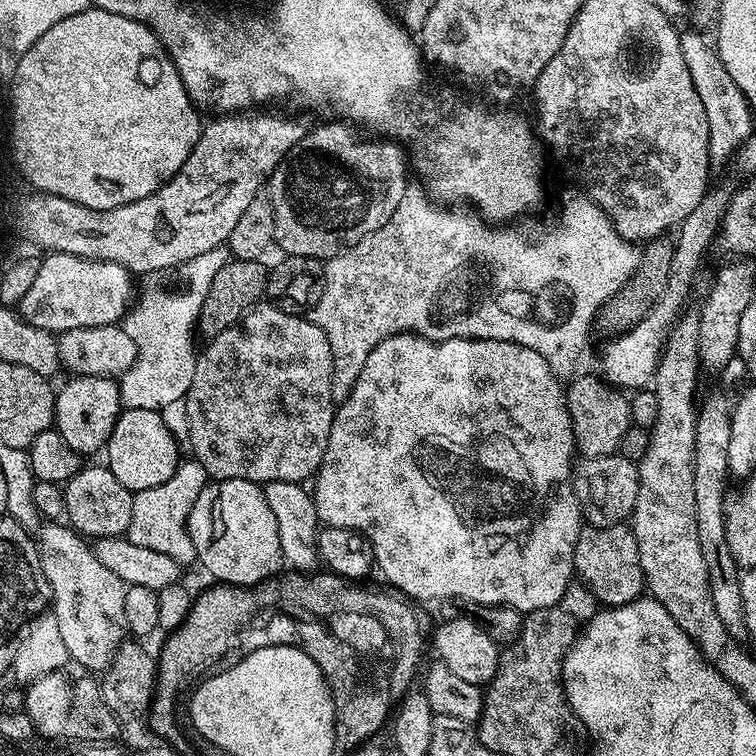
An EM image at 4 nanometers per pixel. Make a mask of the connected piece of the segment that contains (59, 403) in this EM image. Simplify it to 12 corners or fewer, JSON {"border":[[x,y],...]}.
{"border":[[73,375],[54,427],[81,454],[105,447],[120,417],[110,377]]}

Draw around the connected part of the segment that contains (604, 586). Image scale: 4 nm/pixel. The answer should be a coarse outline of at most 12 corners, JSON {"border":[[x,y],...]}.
{"border":[[585,527],[575,575],[601,605],[645,595],[631,527]]}

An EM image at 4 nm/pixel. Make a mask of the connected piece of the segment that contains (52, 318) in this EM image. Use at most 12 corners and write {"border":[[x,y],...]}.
{"border":[[48,252],[18,312],[53,334],[119,325],[133,273]]}

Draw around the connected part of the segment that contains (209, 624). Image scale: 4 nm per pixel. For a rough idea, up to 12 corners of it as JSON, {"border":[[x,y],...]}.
{"border":[[216,582],[163,638],[146,724],[184,736],[176,695],[249,623],[243,584]]}

